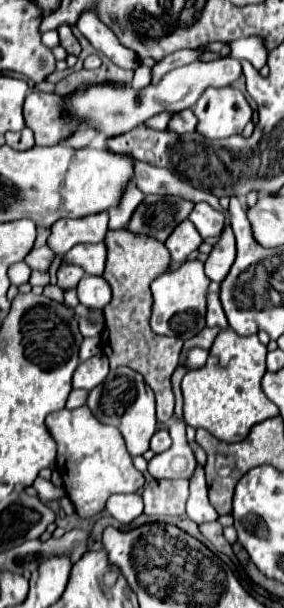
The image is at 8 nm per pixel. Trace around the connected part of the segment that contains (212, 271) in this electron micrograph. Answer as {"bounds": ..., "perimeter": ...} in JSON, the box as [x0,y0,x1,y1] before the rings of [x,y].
{"bounds":[206,227,236,283],"perimeter":[[[226,227],[224,233],[222,233],[220,243],[214,245],[212,253],[206,259],[206,275],[212,281],[222,283],[226,279],[228,269],[234,263],[234,259],[236,259],[236,239],[234,239],[232,229]]]}

